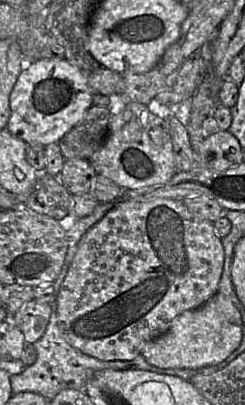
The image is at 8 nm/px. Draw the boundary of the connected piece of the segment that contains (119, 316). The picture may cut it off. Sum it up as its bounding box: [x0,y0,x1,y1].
[57,198,224,361]

